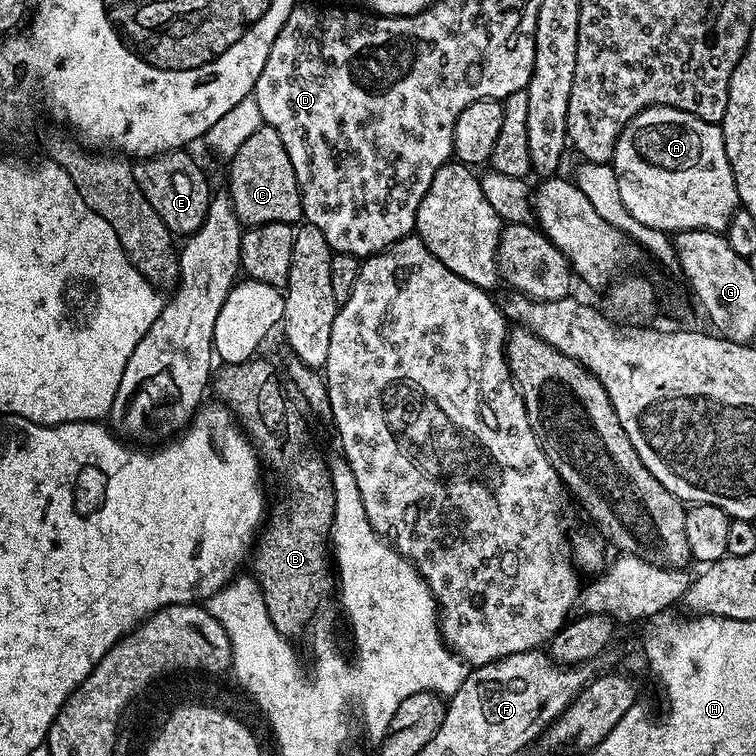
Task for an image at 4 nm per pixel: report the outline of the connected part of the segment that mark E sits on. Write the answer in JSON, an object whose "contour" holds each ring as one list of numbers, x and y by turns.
{"contour":[[184,150,174,152,164,152,161,156,150,156,140,158,132,164,132,173,134,174,134,182,138,182,138,186,142,190,142,194,146,194,146,198,150,202,150,206,154,206,154,210,158,210,158,218,162,218,162,222,166,222,166,226,177,237,187,238,196,232,202,226,202,222,209,219,208,212,208,180,204,177,202,169,196,165,196,160]]}

